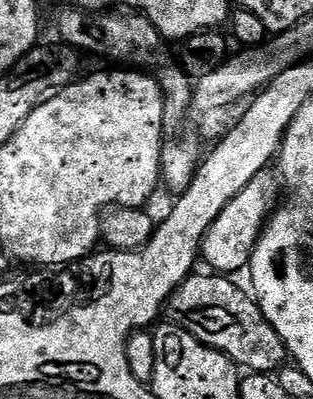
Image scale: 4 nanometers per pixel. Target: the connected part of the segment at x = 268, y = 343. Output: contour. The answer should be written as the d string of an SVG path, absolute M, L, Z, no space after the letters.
M199 275L188 276L185 283L171 295L169 312L171 308L175 315L172 316L174 323L193 334L193 338L201 341L206 348L224 352L240 369L255 374L278 373L288 359L287 347L259 309L259 302L254 295L247 293L246 296L231 281L234 279L226 275Z

